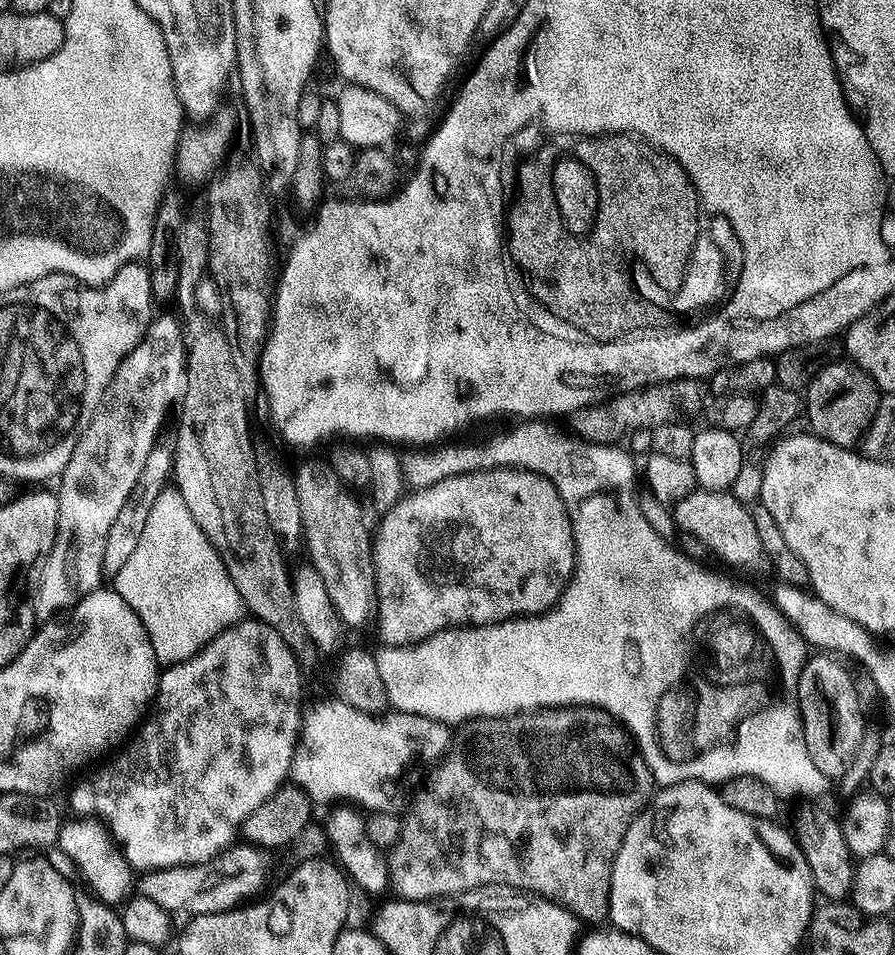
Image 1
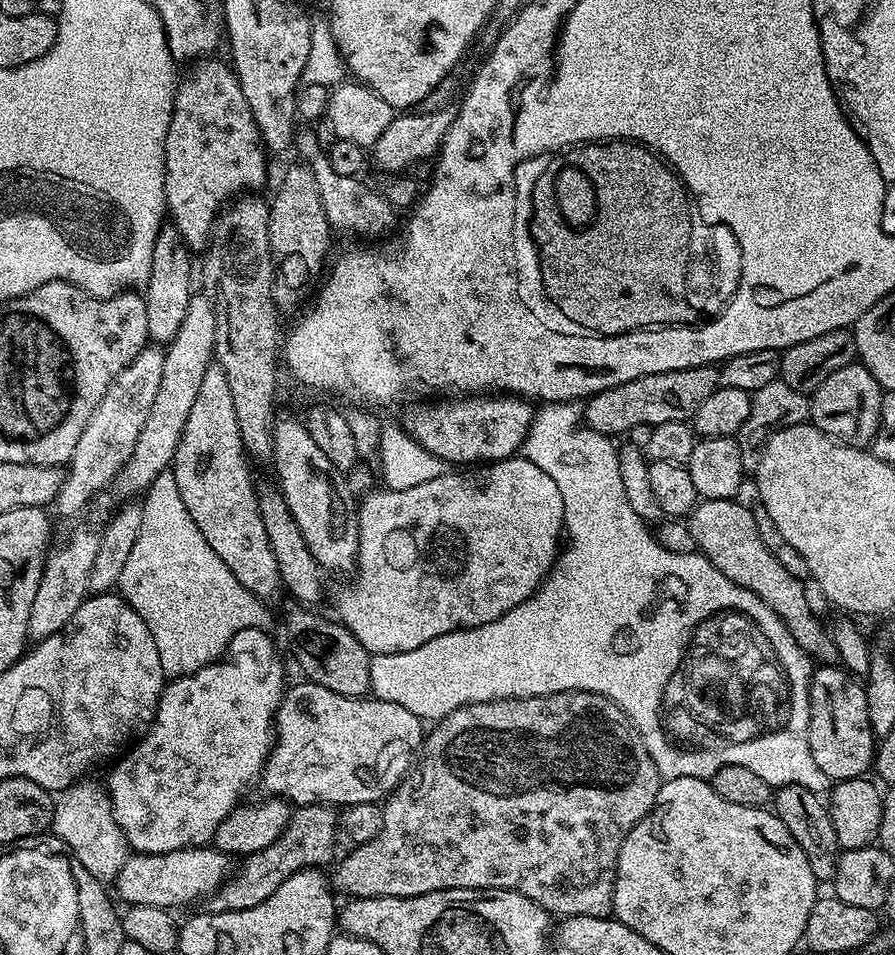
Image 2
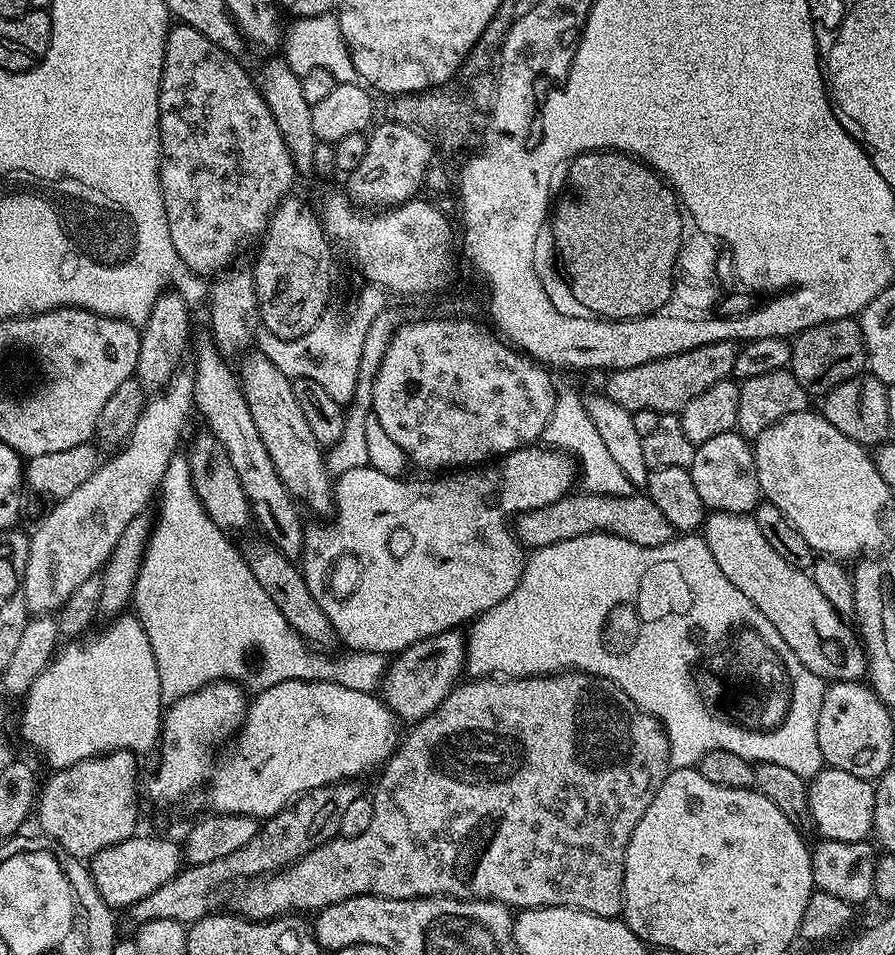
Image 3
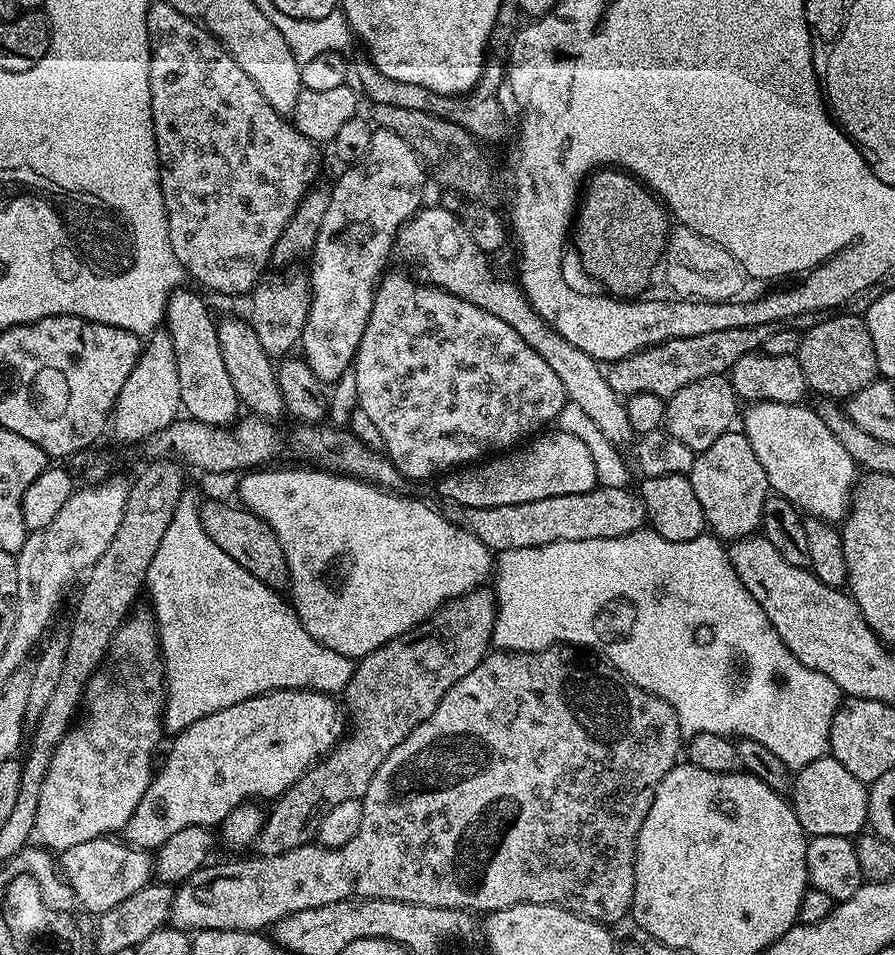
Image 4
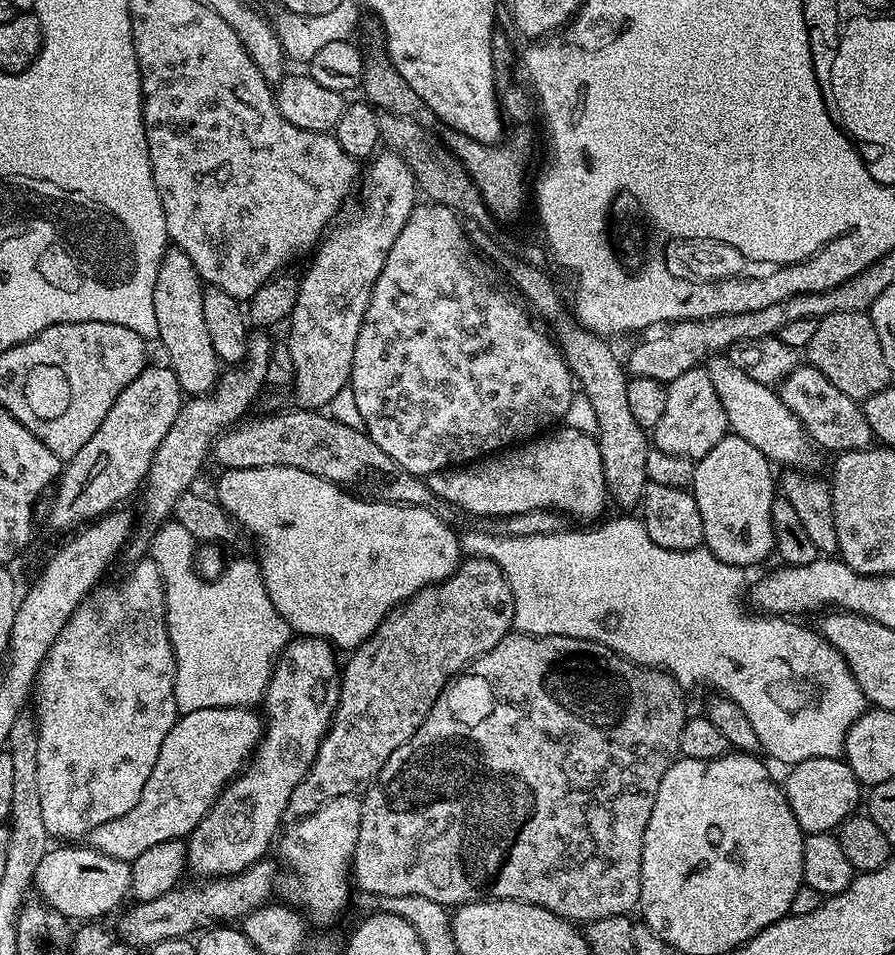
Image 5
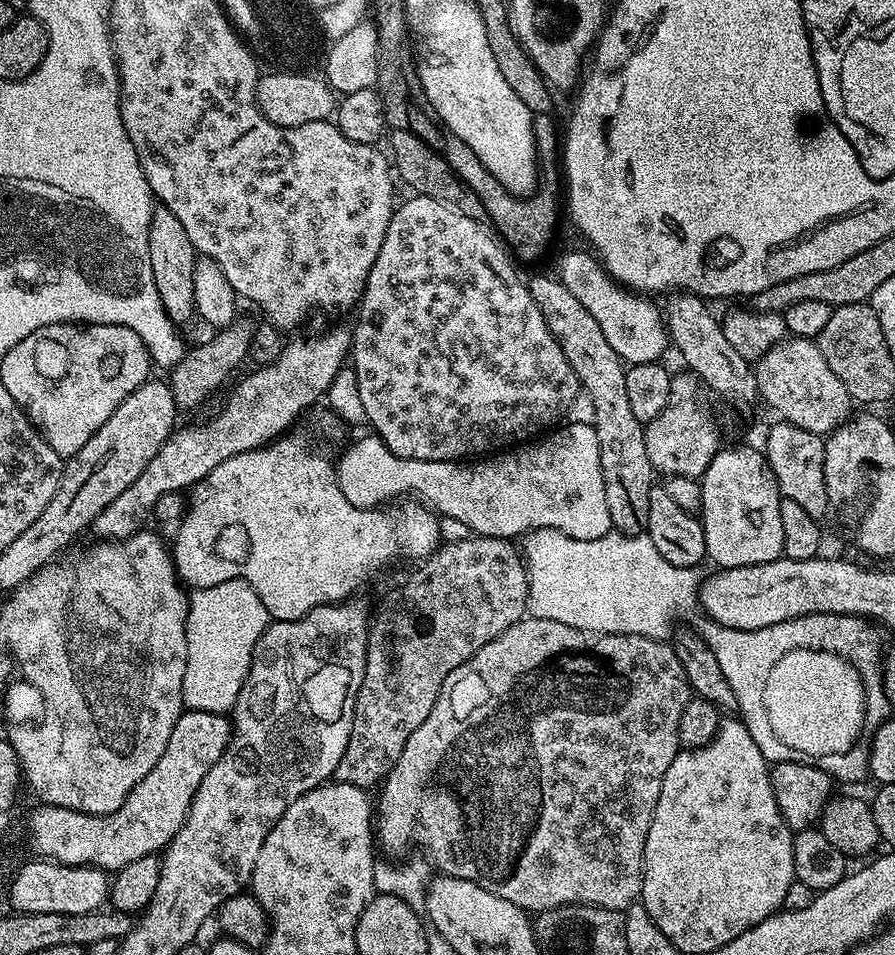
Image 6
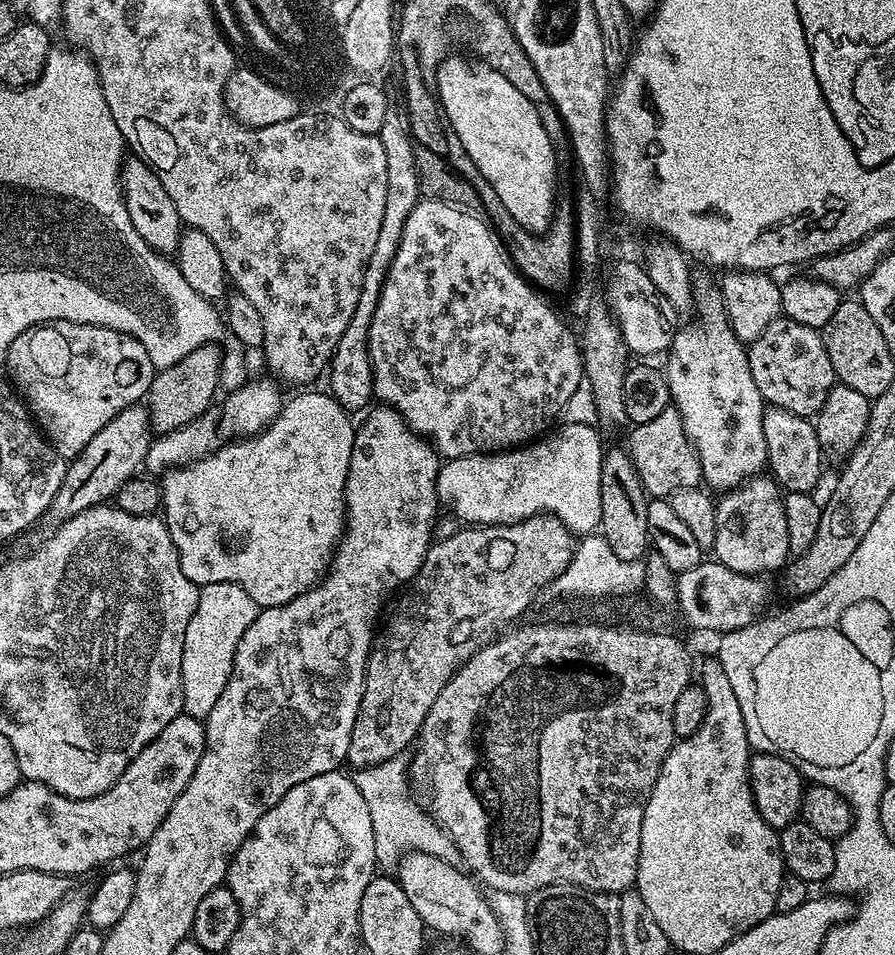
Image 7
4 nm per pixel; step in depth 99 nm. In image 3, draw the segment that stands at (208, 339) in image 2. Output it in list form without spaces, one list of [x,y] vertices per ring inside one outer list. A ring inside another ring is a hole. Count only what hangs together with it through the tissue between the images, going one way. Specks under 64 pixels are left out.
[[[177,371],[171,382],[153,396],[156,397],[153,400],[151,397],[140,411],[132,435],[121,447],[125,448],[117,456],[109,460],[107,457],[78,490],[55,501],[36,533],[31,533],[24,575],[24,597],[29,613],[59,613],[66,598],[70,598],[86,578],[101,571],[114,546],[118,546],[118,538],[122,538],[122,530],[126,530],[130,518],[141,515],[159,493],[166,466],[170,458],[177,455],[179,448],[176,447],[188,424],[188,415],[194,412],[191,371]]]

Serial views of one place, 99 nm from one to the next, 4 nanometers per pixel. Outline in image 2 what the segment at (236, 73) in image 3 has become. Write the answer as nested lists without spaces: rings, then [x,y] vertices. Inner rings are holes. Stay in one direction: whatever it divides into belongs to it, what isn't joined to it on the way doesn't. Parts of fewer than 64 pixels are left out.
[[[217,58],[201,59],[199,63],[193,67],[197,68],[194,69],[185,80],[183,77],[183,79],[179,81],[176,89],[176,97],[174,98],[174,106],[172,107],[172,118],[166,136],[166,146],[164,147],[164,202],[166,205],[166,212],[180,232],[184,243],[192,250],[196,250],[196,248],[200,248],[199,250],[207,249],[209,239],[212,235],[214,221],[217,219],[222,206],[227,205],[233,198],[239,197],[249,190],[260,190],[260,187],[264,184],[264,179],[268,176],[267,158],[269,159],[269,157],[266,155],[266,149],[261,141],[258,126],[252,117],[250,106],[242,94],[242,86],[238,82],[235,71],[233,71],[225,61],[224,65],[222,61],[216,59]]]

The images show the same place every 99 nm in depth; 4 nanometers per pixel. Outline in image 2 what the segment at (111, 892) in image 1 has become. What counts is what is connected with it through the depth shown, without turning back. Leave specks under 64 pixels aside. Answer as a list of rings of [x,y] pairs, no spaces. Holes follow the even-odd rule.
[[[81,779],[59,793],[50,828],[52,832],[56,831],[57,838],[69,848],[67,851],[71,859],[83,871],[90,873],[95,880],[112,882],[128,861],[128,840],[116,821],[107,787],[103,783],[95,784],[88,779]]]

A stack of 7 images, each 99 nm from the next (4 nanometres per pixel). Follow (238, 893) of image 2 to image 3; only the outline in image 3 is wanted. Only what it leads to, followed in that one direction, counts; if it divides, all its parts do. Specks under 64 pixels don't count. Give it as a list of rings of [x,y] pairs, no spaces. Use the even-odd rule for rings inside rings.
[[[356,782],[327,784],[296,797],[278,815],[269,816],[263,821],[254,838],[250,838],[246,846],[234,850],[234,854],[214,858],[214,862],[185,867],[179,875],[166,882],[166,886],[154,890],[154,894],[146,894],[146,898],[129,904],[126,909],[129,922],[132,926],[139,926],[158,918],[170,918],[185,926],[198,923],[202,917],[209,915],[208,896],[214,895],[223,884],[232,884],[236,879],[248,882],[253,878],[271,876],[273,872],[280,872],[289,864],[298,862],[303,856],[337,839],[342,814],[350,810],[350,802],[361,799],[362,792],[358,785]]]

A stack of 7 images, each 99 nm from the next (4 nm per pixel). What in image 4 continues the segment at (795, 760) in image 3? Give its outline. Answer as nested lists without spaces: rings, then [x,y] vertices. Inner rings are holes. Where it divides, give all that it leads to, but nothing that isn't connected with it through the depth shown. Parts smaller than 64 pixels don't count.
[[[651,530],[631,532],[613,540],[587,540],[586,542],[550,542],[550,546],[534,546],[526,550],[506,550],[494,560],[494,591],[496,594],[496,621],[492,631],[492,643],[505,652],[537,652],[557,644],[570,644],[580,650],[591,650],[599,654],[617,672],[621,672],[631,684],[652,692],[658,698],[670,702],[674,714],[678,714],[680,731],[691,738],[702,734],[718,734],[729,738],[740,737],[754,742],[762,742],[766,750],[778,754],[789,769],[805,768],[810,762],[822,758],[829,751],[830,726],[836,709],[842,703],[840,687],[818,670],[806,667],[778,638],[774,626],[766,618],[762,606],[754,602],[750,590],[742,586],[734,566],[728,560],[725,545],[715,535],[705,534],[690,538],[690,542],[666,542]]]

